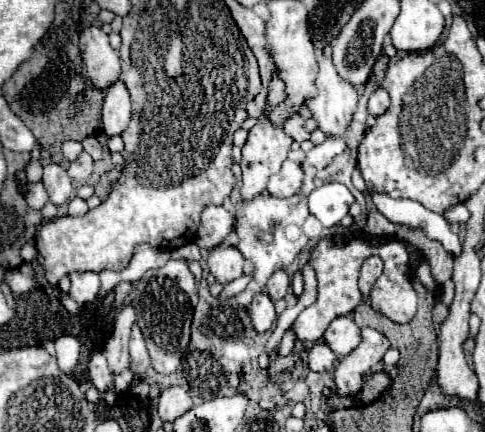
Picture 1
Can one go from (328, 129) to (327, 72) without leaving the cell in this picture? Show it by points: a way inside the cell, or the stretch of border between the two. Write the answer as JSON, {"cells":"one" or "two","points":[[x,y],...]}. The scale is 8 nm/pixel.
{"cells":"one","points":[[329,125]]}

